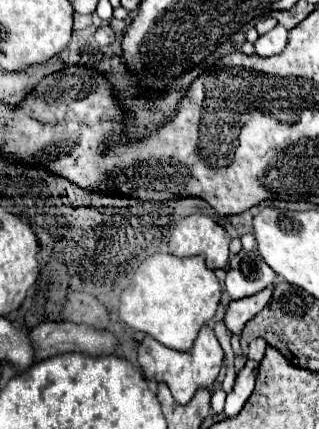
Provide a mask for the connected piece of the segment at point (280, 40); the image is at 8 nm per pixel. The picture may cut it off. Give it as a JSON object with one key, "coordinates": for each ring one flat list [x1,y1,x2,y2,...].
{"coordinates":[[276,25,270,33,262,35,254,43,254,47,256,47,256,53,260,57,272,57,272,55,282,53,284,47,286,47,286,43,288,43,288,31,282,25]]}

